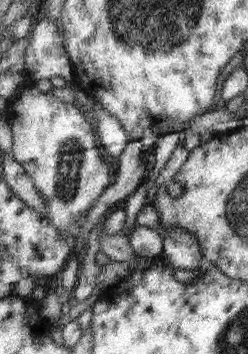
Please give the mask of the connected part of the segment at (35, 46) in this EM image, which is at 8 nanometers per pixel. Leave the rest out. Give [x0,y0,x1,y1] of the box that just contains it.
[23,20,74,82]

